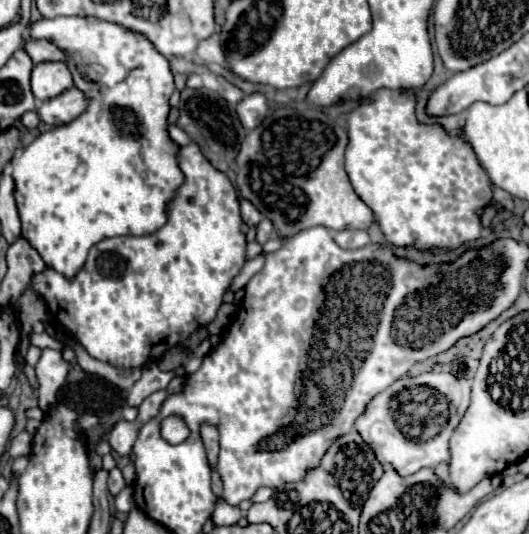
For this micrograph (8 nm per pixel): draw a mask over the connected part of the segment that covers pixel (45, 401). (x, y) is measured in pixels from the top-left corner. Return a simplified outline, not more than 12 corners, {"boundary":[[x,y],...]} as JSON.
{"boundary":[[42,350],[36,364],[38,406],[57,402],[68,374],[58,350]]}

